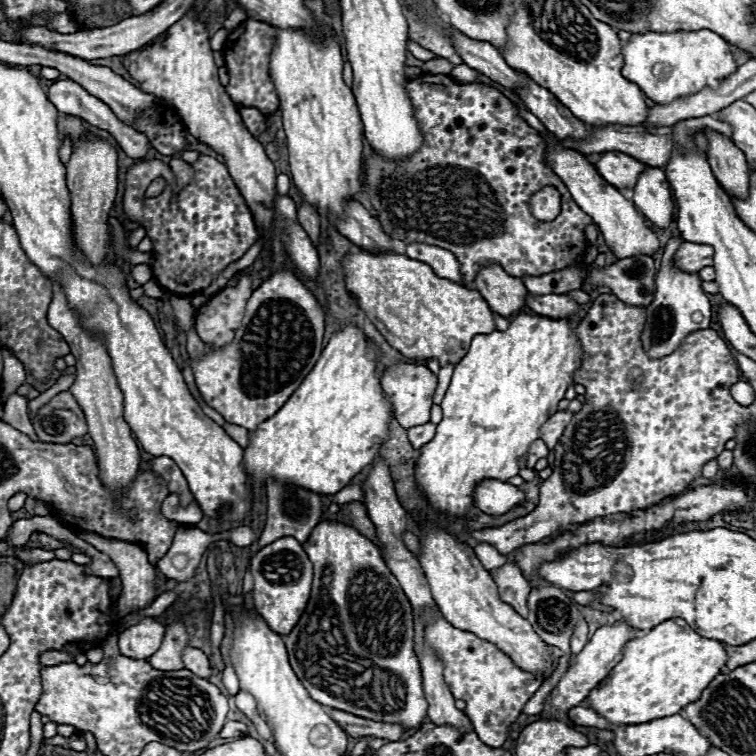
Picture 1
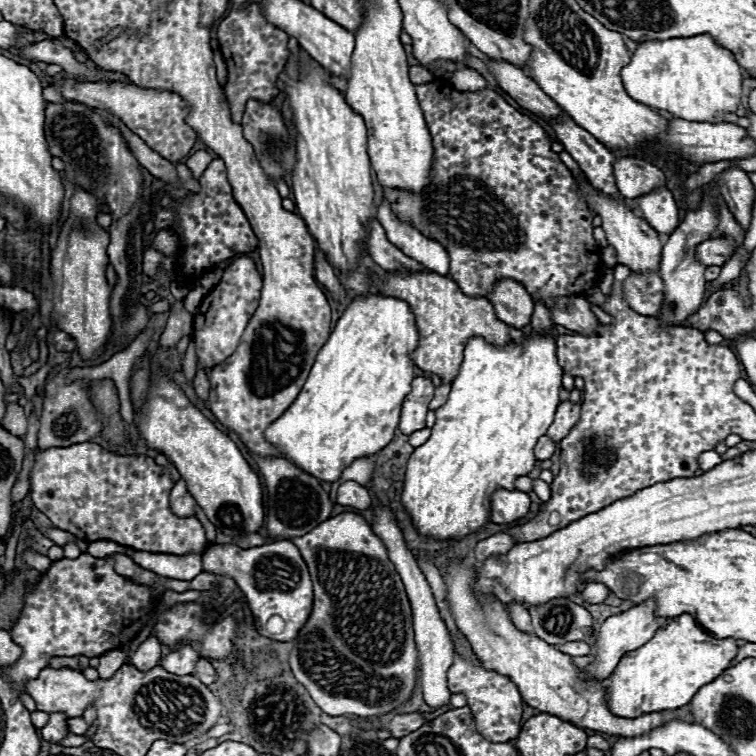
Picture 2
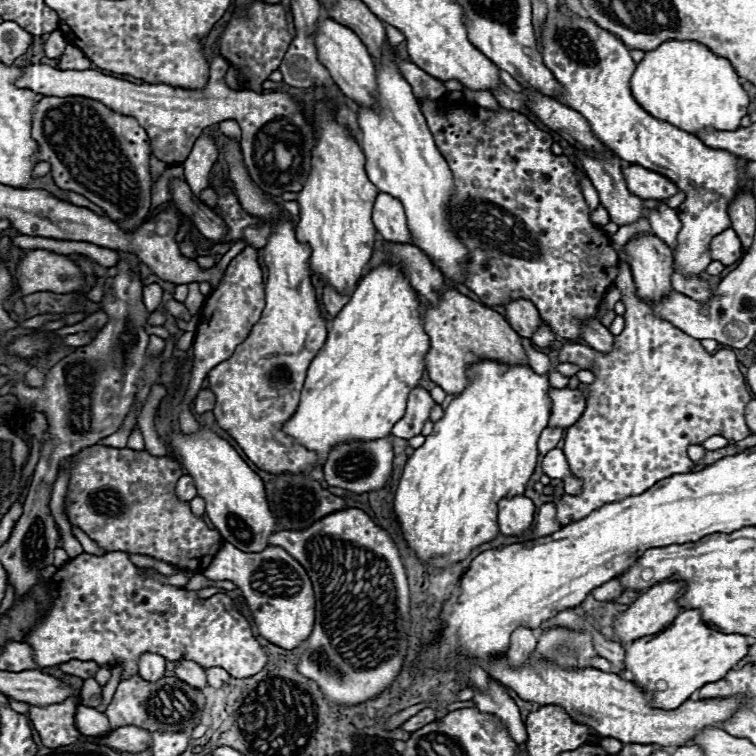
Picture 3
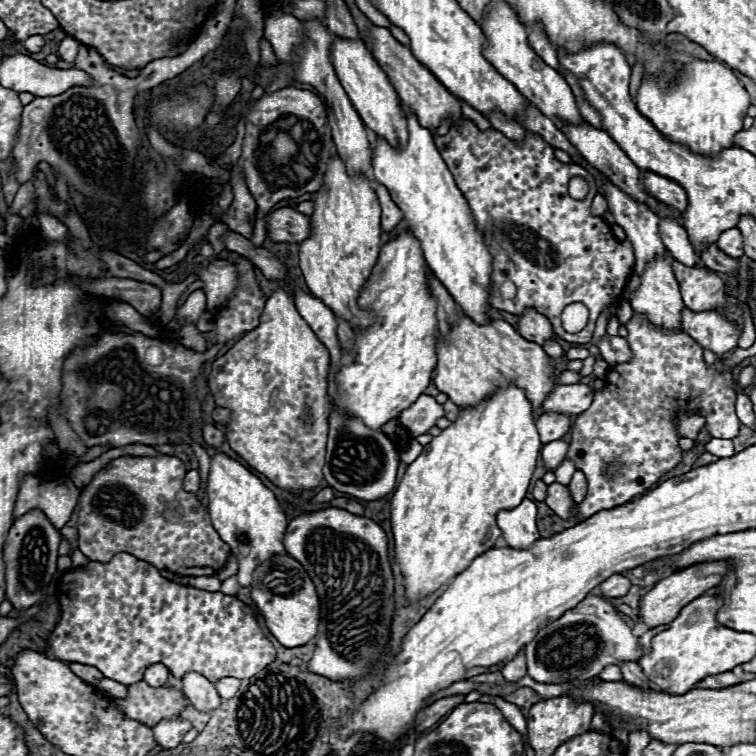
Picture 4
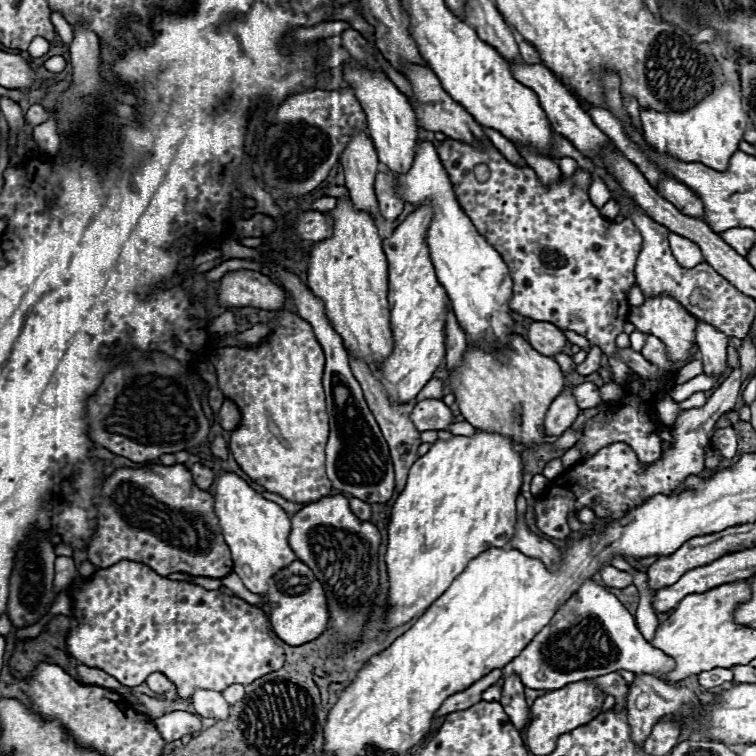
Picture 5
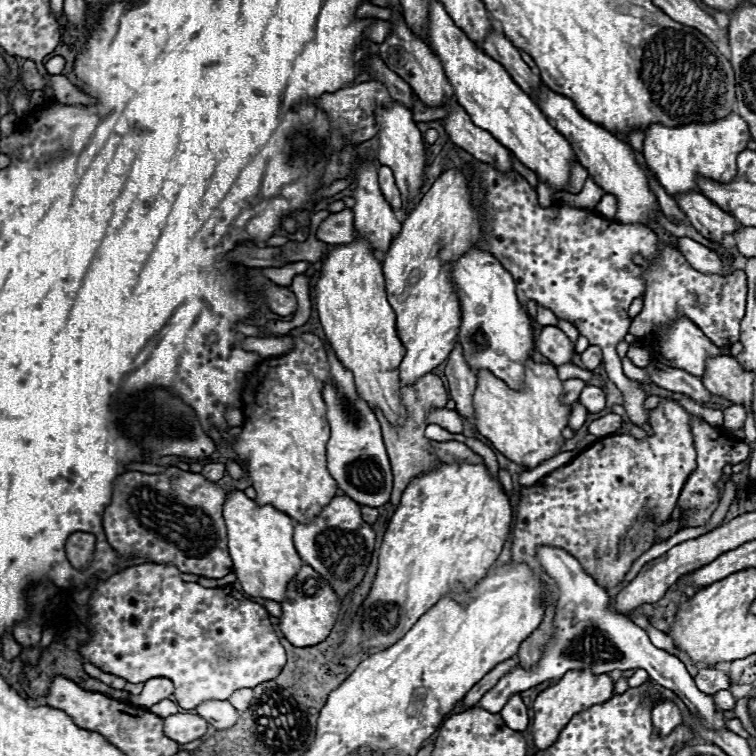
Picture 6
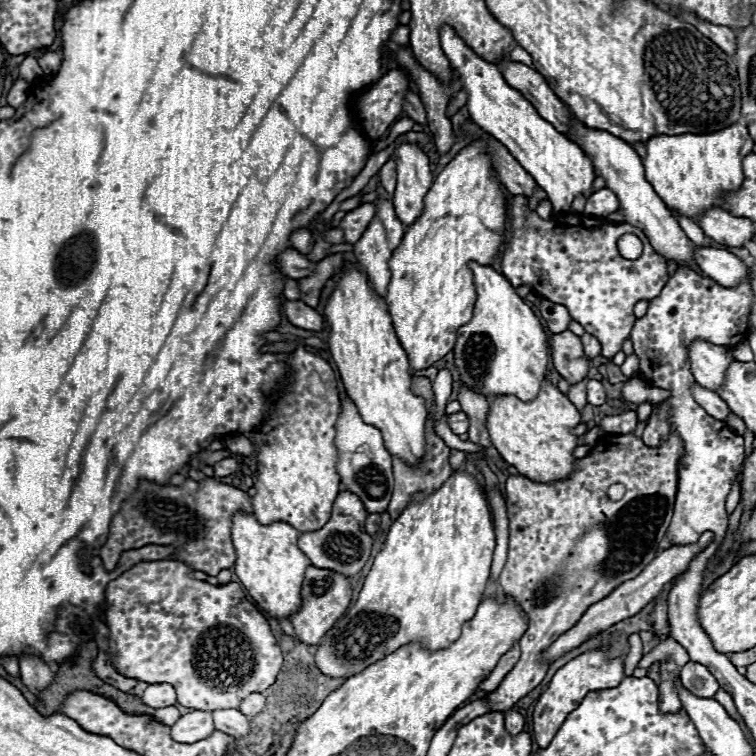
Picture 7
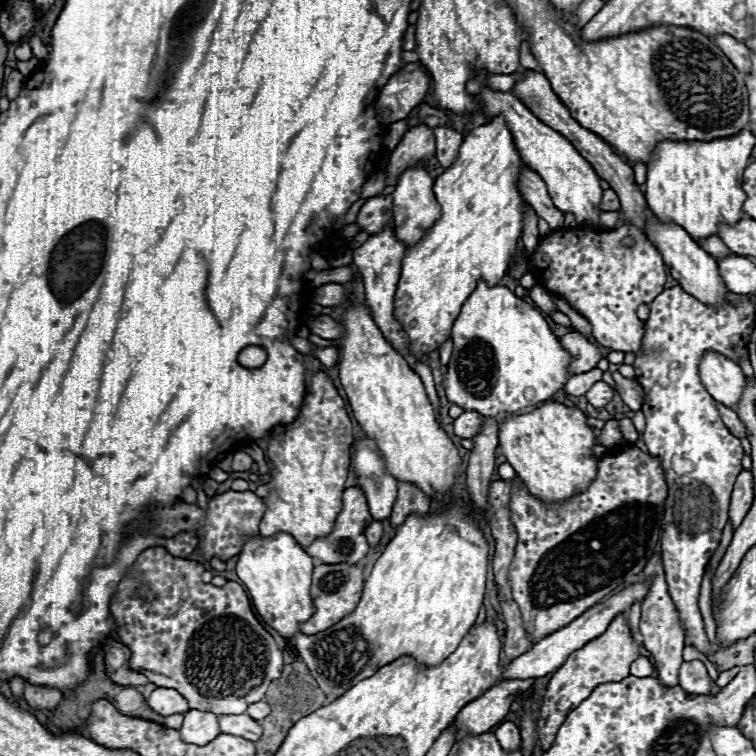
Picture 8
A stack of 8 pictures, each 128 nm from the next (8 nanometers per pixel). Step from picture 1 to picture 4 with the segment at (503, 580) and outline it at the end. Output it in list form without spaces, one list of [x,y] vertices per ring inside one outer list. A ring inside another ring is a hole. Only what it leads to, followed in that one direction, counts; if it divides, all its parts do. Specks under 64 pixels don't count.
[[[524,650],[514,658],[510,660],[504,668],[502,668],[502,674],[508,682],[518,682],[520,678],[526,676],[526,658],[524,658]]]

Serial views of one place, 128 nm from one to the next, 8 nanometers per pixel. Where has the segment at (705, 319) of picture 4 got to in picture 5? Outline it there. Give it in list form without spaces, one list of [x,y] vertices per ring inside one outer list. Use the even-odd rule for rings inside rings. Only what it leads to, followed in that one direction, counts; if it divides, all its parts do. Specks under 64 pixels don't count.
[[[698,322],[696,328],[696,342],[702,354],[702,368],[706,376],[716,376],[720,378],[728,370],[726,362],[726,346],[728,346],[728,336],[712,328],[710,324]]]

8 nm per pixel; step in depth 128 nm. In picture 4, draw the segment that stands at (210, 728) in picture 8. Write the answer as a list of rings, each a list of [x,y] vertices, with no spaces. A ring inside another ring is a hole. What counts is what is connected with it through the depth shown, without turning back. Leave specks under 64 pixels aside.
[[[176,718],[176,720],[160,720],[152,730],[154,730],[156,742],[162,748],[176,748],[190,728],[192,728],[192,722]]]

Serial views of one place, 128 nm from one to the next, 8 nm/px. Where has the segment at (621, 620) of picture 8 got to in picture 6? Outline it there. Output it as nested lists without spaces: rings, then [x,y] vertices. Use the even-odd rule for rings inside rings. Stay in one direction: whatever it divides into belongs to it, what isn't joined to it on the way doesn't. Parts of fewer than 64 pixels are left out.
[[[590,670],[566,672],[566,676],[562,676],[556,684],[552,684],[544,692],[540,692],[538,698],[534,700],[534,724],[532,724],[534,744],[540,750],[548,748],[550,744],[554,744],[554,740],[558,738],[558,732],[572,720],[574,714],[588,710],[594,704],[606,702],[612,694],[614,694],[614,680],[612,680],[610,672],[606,672],[606,674],[592,674]]]

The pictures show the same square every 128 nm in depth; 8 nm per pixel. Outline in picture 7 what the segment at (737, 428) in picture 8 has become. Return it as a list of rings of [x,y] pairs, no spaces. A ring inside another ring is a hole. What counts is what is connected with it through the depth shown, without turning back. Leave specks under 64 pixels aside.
[[[694,384],[694,386],[692,386],[692,394],[694,394],[694,398],[698,400],[698,404],[702,404],[702,408],[704,408],[710,416],[714,416],[716,420],[726,422],[728,416],[732,414],[730,408],[728,408],[728,404],[726,404],[716,392],[710,392],[710,390]]]

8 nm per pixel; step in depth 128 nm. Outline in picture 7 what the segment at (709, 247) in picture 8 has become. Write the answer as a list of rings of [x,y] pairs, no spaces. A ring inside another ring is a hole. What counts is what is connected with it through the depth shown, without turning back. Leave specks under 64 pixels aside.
[[[674,212],[674,216],[678,218],[678,222],[680,222],[680,226],[682,226],[682,230],[686,232],[686,236],[696,244],[696,246],[700,246],[700,248],[708,248],[708,246],[716,246],[704,232],[702,232],[702,228],[698,228],[698,224],[694,222],[694,220],[690,220],[690,218],[684,218],[684,216],[678,216],[676,212]]]

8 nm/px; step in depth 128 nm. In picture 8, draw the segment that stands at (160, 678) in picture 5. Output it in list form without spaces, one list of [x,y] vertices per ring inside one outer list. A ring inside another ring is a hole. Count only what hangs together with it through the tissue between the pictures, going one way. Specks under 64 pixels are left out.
[[[156,688],[150,698],[148,704],[154,712],[158,712],[160,716],[170,716],[170,714],[186,714],[190,710],[186,698],[182,694],[178,694],[172,688]]]

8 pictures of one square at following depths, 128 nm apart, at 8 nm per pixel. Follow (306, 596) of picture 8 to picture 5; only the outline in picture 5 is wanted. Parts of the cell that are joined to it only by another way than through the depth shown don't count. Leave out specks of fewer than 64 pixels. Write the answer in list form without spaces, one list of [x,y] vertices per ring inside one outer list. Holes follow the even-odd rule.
[[[228,472],[216,478],[214,496],[216,496],[214,512],[220,520],[224,540],[232,550],[232,560],[236,566],[234,572],[242,578],[244,586],[252,594],[266,594],[270,576],[286,568],[286,564],[292,564],[294,560],[298,560],[292,548],[288,546],[288,536],[290,536],[288,514],[278,504],[264,500],[256,490],[248,486],[246,480]]]

